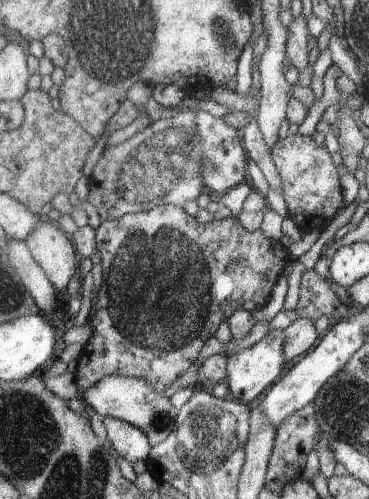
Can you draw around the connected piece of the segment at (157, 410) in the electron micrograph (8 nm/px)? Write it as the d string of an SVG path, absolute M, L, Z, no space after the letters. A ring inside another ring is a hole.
M125 375L103 377L95 386L87 388L80 398L91 413L122 420L140 427L148 435L152 445L163 442L176 429L177 410L171 406L169 398L157 391L152 383L142 378Z

